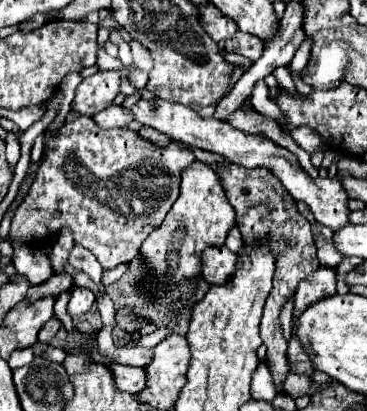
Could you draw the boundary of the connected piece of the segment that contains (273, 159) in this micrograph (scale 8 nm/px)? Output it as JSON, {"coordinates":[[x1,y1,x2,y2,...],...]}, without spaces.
{"coordinates":[[154,98,154,100,140,100,138,104,132,106,134,112,134,120,156,128,158,132,170,136,176,142,182,142,186,146,196,146,214,154,224,156,230,162,242,164,242,166,264,166,270,168,280,182,284,184,284,188,294,196,294,200,302,200,310,206,314,218,332,228,334,232,342,230,342,226,350,224,350,208,348,208,348,194,346,190,342,190,342,182,338,178,310,178,304,168,298,164,296,156,292,152,288,152,286,148,280,148,278,144,274,144,272,140,266,138,258,138,258,136,250,136,244,134,236,128,232,128,228,122,220,122,214,118,200,118,194,110,182,106,182,104,174,104,174,102,166,102,162,98]]}

